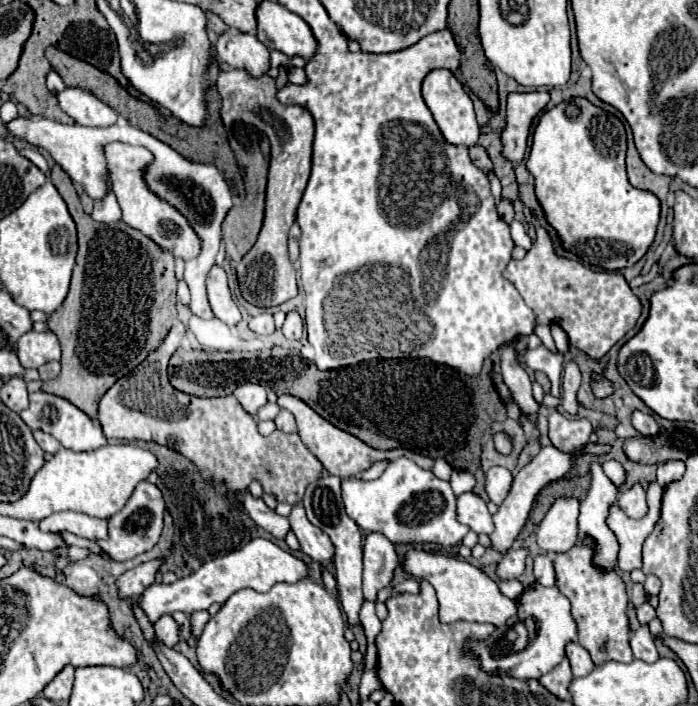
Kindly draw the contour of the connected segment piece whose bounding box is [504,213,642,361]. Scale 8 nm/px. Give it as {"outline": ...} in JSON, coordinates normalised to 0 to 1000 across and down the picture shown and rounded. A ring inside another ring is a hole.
{"outline":[[[762,302],[768,322],[768,347],[748,370],[731,370],[722,392],[745,412],[754,432],[768,443],[768,458],[802,460],[819,492],[837,497],[845,508],[862,508],[903,469],[920,446],[920,429],[897,401],[888,384],[851,384],[828,367],[799,361],[788,327],[779,324]]]}

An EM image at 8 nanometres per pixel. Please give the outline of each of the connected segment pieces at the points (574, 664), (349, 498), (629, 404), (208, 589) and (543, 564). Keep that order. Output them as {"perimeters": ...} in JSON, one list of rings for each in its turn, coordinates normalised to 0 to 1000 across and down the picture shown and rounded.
{"perimeters":[[[[814,911],[811,914],[811,931],[817,936],[817,945],[819,945],[819,956],[822,959],[837,959],[842,956],[854,942],[848,939],[842,922],[831,914],[831,911]]],[[[573,647],[573,650],[562,653],[553,661],[553,667],[536,681],[519,681],[519,678],[490,681],[490,707],[496,715],[499,732],[504,732],[527,755],[547,752],[547,758],[553,758],[564,772],[573,772],[573,769],[630,769],[636,775],[648,775],[648,772],[659,772],[662,761],[673,752],[668,744],[653,738],[653,701],[648,698],[645,684],[622,676],[619,667],[599,661],[585,647]]],[[[871,517],[871,523],[868,523],[868,534],[871,534],[871,540],[877,540],[877,548],[880,548],[880,554],[877,554],[874,562],[877,562],[880,574],[883,574],[883,591],[885,591],[885,596],[900,593],[900,591],[905,588],[908,579],[937,588],[937,582],[928,579],[928,576],[926,576],[926,574],[923,574],[923,571],[920,571],[903,551],[900,551],[897,540],[885,531],[885,524],[880,517]]],[[[361,763],[347,778],[292,797],[287,806],[272,812],[269,817],[255,820],[252,826],[215,829],[203,840],[203,846],[198,851],[192,851],[192,857],[201,860],[206,865],[206,871],[212,874],[212,880],[221,885],[229,874],[246,871],[252,865],[275,871],[278,865],[298,863],[304,854],[324,854],[330,843],[335,843],[338,837],[352,834],[352,831],[358,831],[364,837],[384,837],[398,823],[424,826],[436,817],[441,817],[441,806],[438,806],[436,795],[404,780],[398,772],[393,772],[384,763]]],[[[771,786],[765,792],[765,814],[768,814],[768,823],[779,831],[797,829],[797,812],[794,812],[794,797],[788,786]]]]}

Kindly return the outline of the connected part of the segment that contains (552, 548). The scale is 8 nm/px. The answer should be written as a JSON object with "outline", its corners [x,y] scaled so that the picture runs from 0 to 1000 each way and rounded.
{"outline":[[[822,704],[794,710],[777,741],[771,744],[771,775],[782,783],[811,783],[828,766],[828,718]]]}

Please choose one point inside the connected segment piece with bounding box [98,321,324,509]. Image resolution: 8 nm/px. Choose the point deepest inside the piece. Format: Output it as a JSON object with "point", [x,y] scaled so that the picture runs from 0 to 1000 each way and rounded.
{"point":[315,620]}

